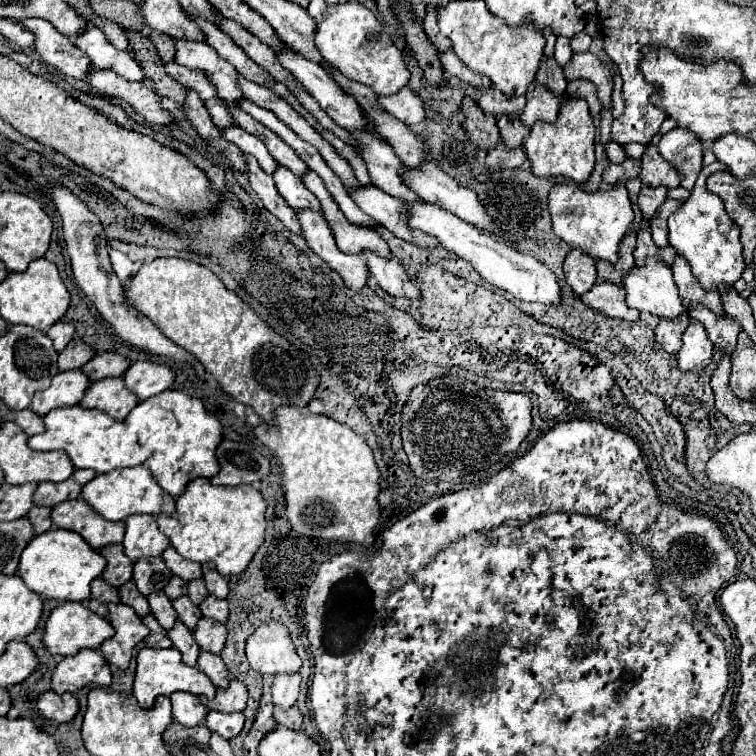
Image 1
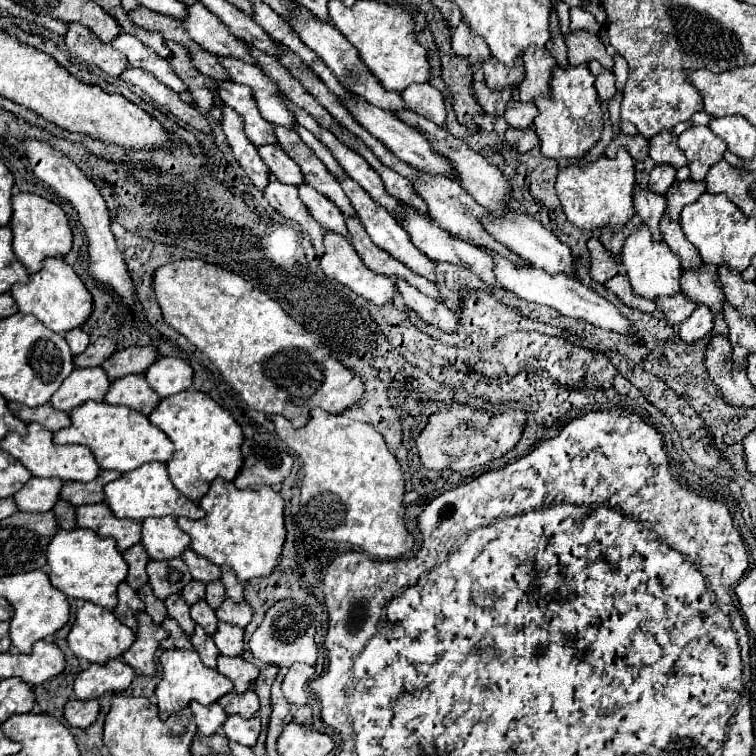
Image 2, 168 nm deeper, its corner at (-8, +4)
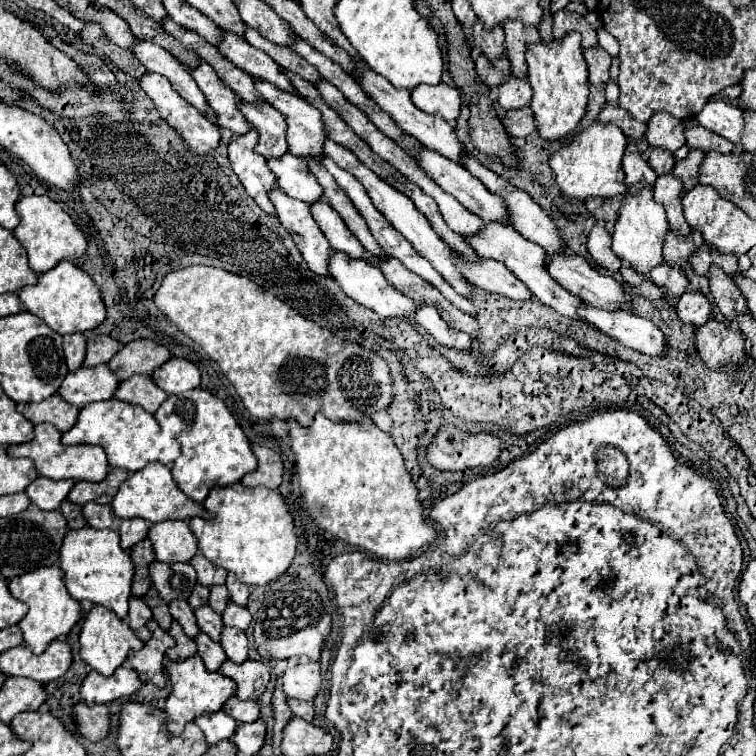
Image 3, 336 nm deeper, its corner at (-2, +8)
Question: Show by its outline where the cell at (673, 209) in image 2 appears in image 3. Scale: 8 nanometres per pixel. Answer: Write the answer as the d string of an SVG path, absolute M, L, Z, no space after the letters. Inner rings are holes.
M691 150L687 158L677 160L673 166L673 174L683 180L683 194L699 184L699 164L703 160L703 150Z

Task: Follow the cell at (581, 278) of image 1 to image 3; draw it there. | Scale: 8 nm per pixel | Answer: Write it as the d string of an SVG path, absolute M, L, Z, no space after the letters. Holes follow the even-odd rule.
M601 224L593 226L587 246L589 246L589 254L593 256L593 260L605 270L615 272L621 268L621 260L611 250L611 234Z

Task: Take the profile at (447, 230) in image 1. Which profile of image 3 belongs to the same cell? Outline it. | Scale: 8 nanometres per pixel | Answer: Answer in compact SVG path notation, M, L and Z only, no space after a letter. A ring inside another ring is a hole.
M593 306L581 308L581 318L599 328L607 336L619 340L623 346L649 356L665 356L665 334L647 318L633 312L605 312Z

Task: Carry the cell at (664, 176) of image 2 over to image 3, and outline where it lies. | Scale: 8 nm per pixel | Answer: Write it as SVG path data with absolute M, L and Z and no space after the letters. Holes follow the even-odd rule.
M651 148L651 156L649 156L649 164L657 174L665 174L673 170L675 164L675 156L673 152L665 150L665 148Z

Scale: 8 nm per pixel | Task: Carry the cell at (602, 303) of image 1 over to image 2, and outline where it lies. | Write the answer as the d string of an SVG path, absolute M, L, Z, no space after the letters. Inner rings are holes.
M619 274L619 276L613 276L611 280L605 282L605 288L609 292L613 292L625 306L629 308L635 308L635 310L641 310L641 312L653 312L655 310L655 302L653 300L643 300L641 296L635 296L631 292L631 284L627 284L627 276Z

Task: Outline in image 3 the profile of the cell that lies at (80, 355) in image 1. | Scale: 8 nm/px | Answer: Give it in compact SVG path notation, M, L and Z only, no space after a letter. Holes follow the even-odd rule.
M95 336L87 342L87 356L85 366L97 366L103 362L109 362L117 352L121 344L111 336Z

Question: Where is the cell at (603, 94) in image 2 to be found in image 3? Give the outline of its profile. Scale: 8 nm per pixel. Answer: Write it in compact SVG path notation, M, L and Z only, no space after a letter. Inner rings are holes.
M597 44L597 48L585 50L585 60L589 66L589 82L599 84L609 80L609 66L611 66L611 56Z

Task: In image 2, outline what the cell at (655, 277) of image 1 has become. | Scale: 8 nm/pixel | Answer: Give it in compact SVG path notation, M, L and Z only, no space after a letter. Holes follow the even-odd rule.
M641 226L629 240L625 240L625 246L621 250L621 262L637 296L657 300L659 296L675 296L679 292L679 280L683 274L679 258L667 248L665 242L653 242L647 226Z

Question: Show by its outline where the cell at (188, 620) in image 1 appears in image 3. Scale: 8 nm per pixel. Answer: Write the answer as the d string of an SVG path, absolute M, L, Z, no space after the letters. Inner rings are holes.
M205 606L205 608L197 608L195 616L197 616L199 628L207 636L211 636L211 640L219 642L221 640L221 630L223 630L223 618L221 618L221 614L217 614L209 606Z

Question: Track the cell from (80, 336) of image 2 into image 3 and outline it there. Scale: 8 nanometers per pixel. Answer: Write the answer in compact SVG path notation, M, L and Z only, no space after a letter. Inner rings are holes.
M67 334L63 336L63 350L69 372L75 372L83 366L85 360L85 336L83 334Z

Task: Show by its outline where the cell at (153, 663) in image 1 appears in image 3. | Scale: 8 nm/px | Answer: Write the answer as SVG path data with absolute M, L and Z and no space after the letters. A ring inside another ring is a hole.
M191 656L183 662L169 662L167 666L169 680L173 682L173 692L167 698L167 728L173 736L181 736L187 722L193 722L197 716L213 714L223 710L223 704L235 696L237 684L219 672L207 672L199 656Z

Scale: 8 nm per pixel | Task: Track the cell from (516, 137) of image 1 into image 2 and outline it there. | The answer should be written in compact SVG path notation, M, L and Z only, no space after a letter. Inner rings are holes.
M519 98L509 100L505 108L505 120L513 128L531 128L533 120L537 116L537 106L535 104L523 104Z

